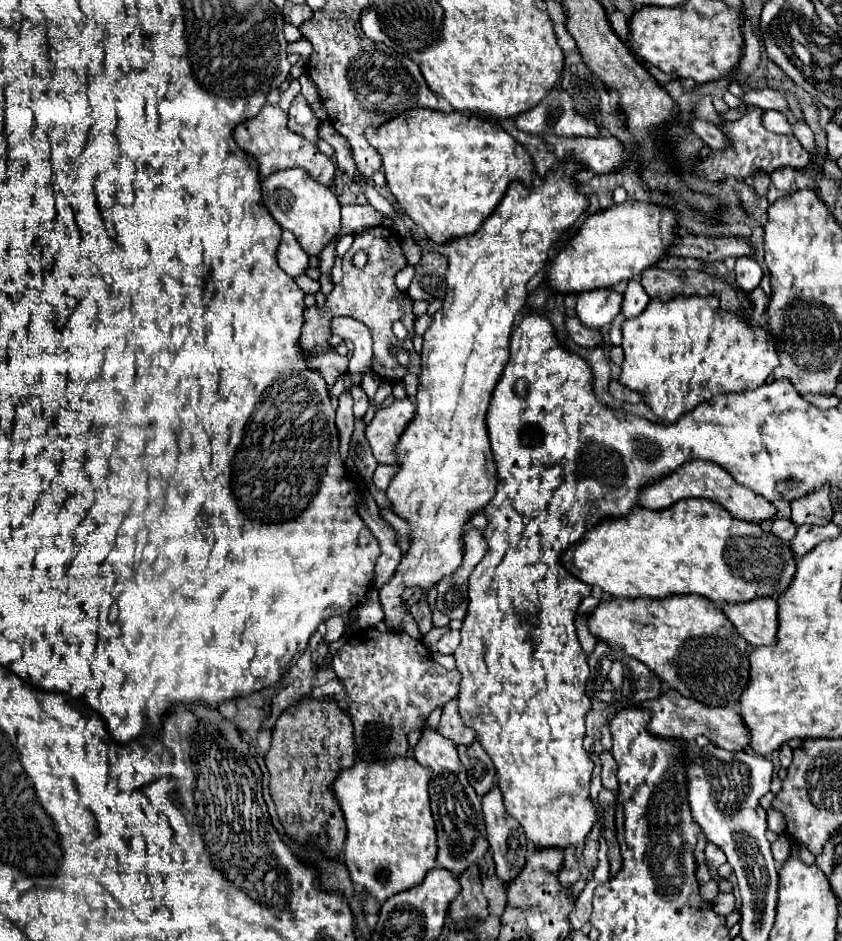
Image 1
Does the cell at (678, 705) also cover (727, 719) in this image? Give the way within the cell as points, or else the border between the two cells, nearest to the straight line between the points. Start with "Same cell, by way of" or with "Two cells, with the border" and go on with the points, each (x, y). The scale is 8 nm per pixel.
Same cell, by way of (679, 710), (720, 711)

